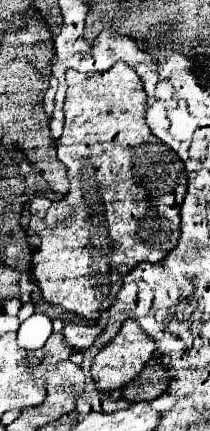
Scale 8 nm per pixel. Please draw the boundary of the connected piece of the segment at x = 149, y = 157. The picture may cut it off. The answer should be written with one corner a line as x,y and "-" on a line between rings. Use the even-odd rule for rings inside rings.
123,61
115,63
109,71
103,71
103,73
79,73
79,71
73,71
69,69
67,71
67,95
65,95
65,105
63,105
63,113
65,113
65,129
63,129
63,135
57,139
57,157
59,161
65,163
67,167
67,173
69,173
69,181
71,181
71,189
69,193
55,201
45,217
39,217
37,213
31,215
31,221
29,221
29,227
27,227
27,237
39,237
41,243
39,247
33,251
33,257
31,257
31,275
35,277
35,283
43,295
45,301
53,303
53,305
61,305
63,309
67,311
73,311
73,313
83,313
85,319
93,321
101,315
101,311
109,309
117,297
117,291
121,287
121,281
123,277
141,261
161,261
177,243
177,237
179,237
179,205
183,201
183,195
185,195
185,189
187,189
187,177
185,177
185,169
183,169
183,161
169,149
165,147
153,133
151,129
147,127
145,123
145,103
147,103
147,95
143,91
143,85
141,85
141,79
139,75

